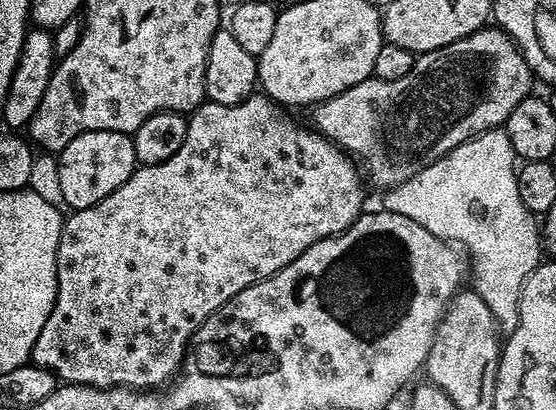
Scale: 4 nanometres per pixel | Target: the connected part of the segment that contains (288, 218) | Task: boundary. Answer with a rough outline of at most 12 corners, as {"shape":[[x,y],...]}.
{"shape":[[487,26],[203,102],[65,217],[33,363],[150,390],[240,290],[531,95]]}

